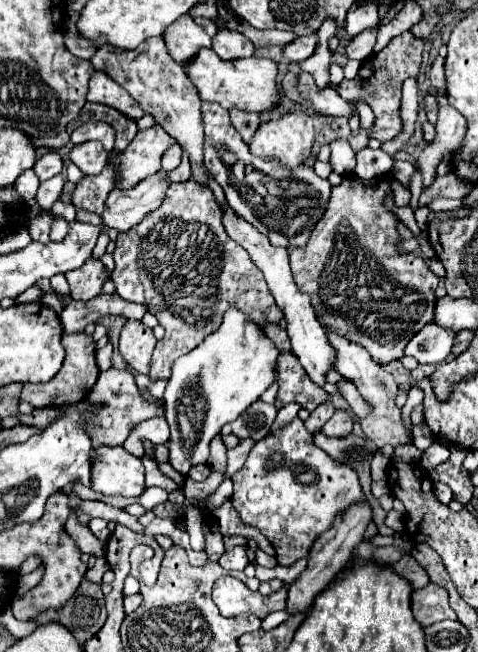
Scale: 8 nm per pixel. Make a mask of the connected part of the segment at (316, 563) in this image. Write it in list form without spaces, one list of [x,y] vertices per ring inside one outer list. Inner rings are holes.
[[[367,501],[357,503],[353,507],[349,507],[349,511],[341,517],[337,517],[337,523],[333,523],[333,527],[329,531],[325,531],[325,535],[321,535],[321,539],[317,539],[317,543],[311,547],[309,551],[309,567],[289,585],[289,599],[287,599],[287,609],[291,613],[299,613],[311,607],[313,597],[329,583],[333,581],[333,577],[337,575],[337,571],[341,571],[341,567],[345,567],[345,563],[351,557],[353,547],[357,547],[363,539],[363,533],[367,529],[371,521],[371,505]]]

